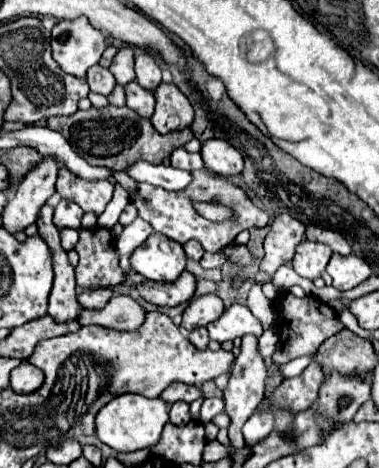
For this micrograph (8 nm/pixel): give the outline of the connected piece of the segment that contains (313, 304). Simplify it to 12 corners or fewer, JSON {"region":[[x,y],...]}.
{"region":[[281,296],[275,364],[317,348],[345,326],[325,302]]}

